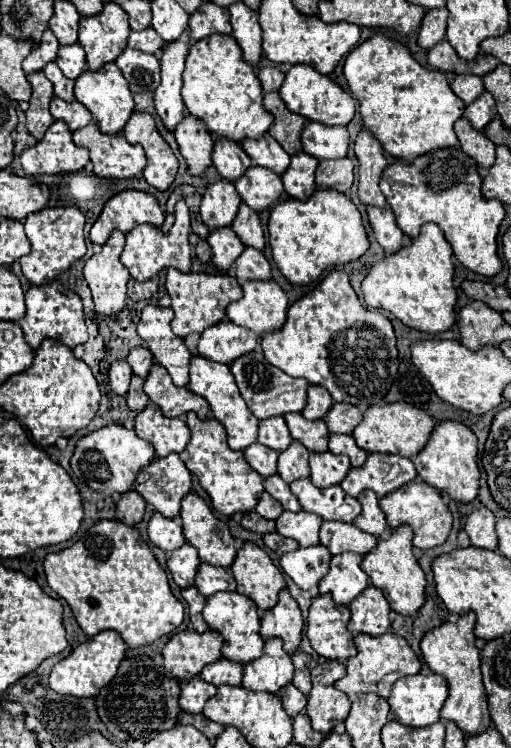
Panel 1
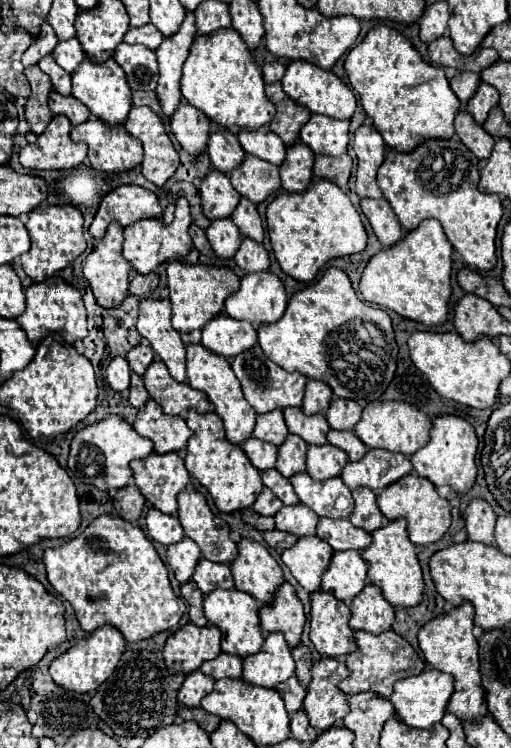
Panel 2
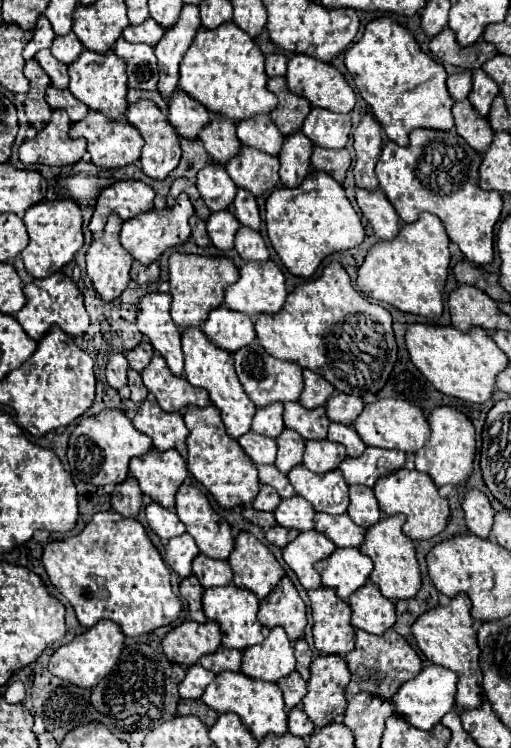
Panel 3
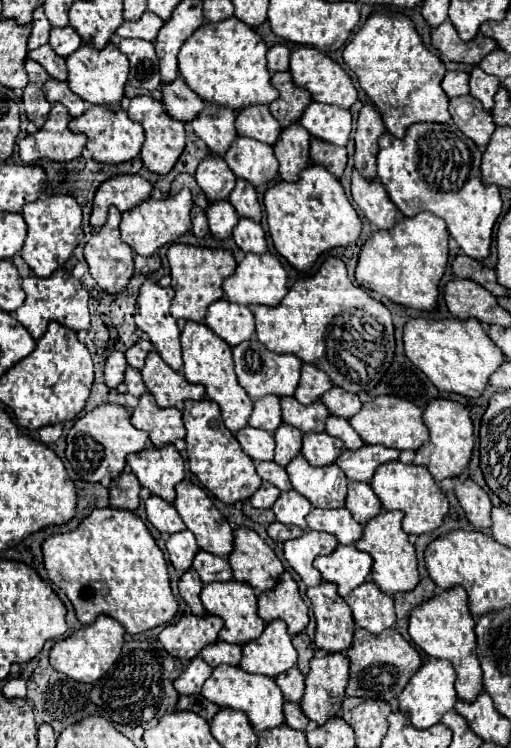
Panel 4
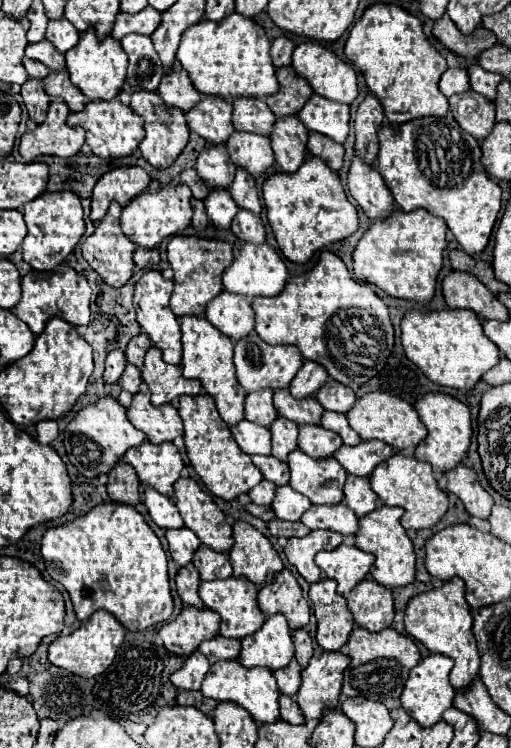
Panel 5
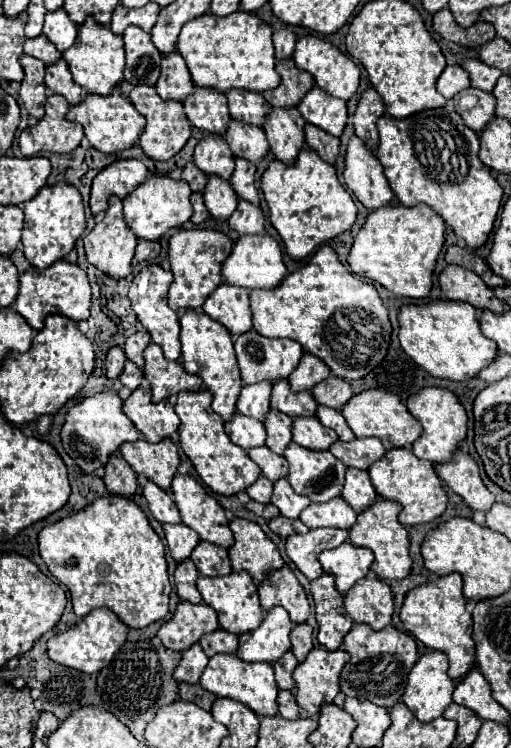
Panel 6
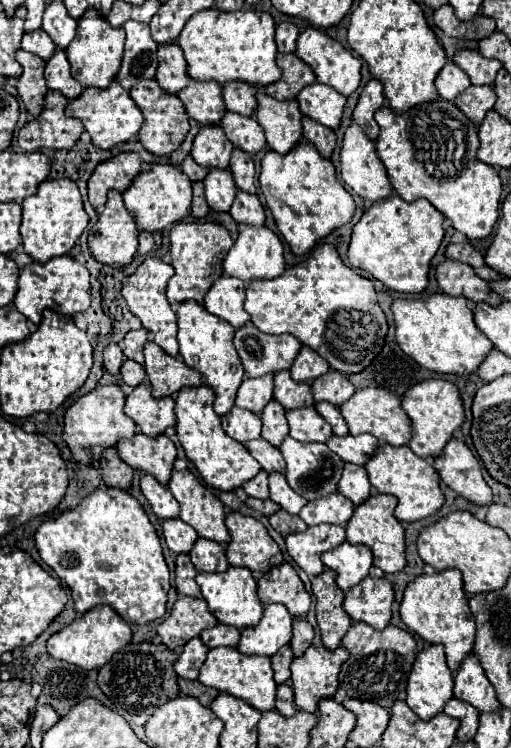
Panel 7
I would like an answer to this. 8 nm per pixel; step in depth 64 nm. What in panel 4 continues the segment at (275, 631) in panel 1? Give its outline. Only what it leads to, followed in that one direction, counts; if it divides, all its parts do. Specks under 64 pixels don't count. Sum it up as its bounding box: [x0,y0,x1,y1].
[258,572,308,636]

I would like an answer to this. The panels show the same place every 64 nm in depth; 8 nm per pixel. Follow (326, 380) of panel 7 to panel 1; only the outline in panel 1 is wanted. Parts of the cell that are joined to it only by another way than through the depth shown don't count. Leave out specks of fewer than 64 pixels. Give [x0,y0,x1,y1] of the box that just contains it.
[324,404,362,434]

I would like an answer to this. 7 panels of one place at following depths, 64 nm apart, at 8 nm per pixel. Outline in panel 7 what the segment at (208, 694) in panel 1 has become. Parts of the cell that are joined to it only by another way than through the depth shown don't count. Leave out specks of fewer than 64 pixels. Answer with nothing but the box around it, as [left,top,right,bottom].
[174,638,208,680]

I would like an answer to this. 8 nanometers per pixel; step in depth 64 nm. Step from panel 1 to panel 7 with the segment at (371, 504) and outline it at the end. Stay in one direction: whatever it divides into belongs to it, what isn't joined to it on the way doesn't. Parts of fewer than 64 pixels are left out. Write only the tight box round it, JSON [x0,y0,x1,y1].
[338,464,372,506]

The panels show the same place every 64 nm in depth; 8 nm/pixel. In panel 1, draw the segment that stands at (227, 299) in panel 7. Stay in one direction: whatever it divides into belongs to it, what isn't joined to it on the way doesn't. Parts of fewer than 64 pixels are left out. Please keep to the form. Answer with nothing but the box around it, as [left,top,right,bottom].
[196,320,258,366]

